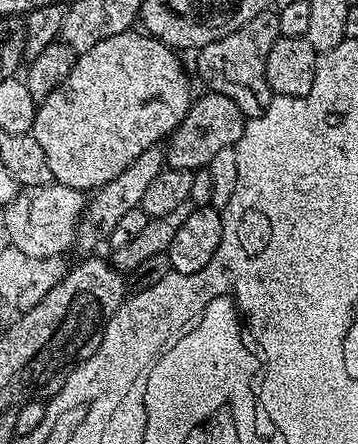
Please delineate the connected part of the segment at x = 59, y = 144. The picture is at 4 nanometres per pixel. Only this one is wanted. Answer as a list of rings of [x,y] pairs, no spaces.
[[[142,30],[113,34],[113,38],[105,38],[105,42],[97,42],[89,51],[78,53],[69,78],[41,101],[35,114],[33,134],[41,142],[41,150],[49,158],[49,170],[53,170],[58,183],[80,190],[98,190],[117,178],[145,150],[170,137],[193,103],[187,72],[175,56],[176,49],[168,48]]]

